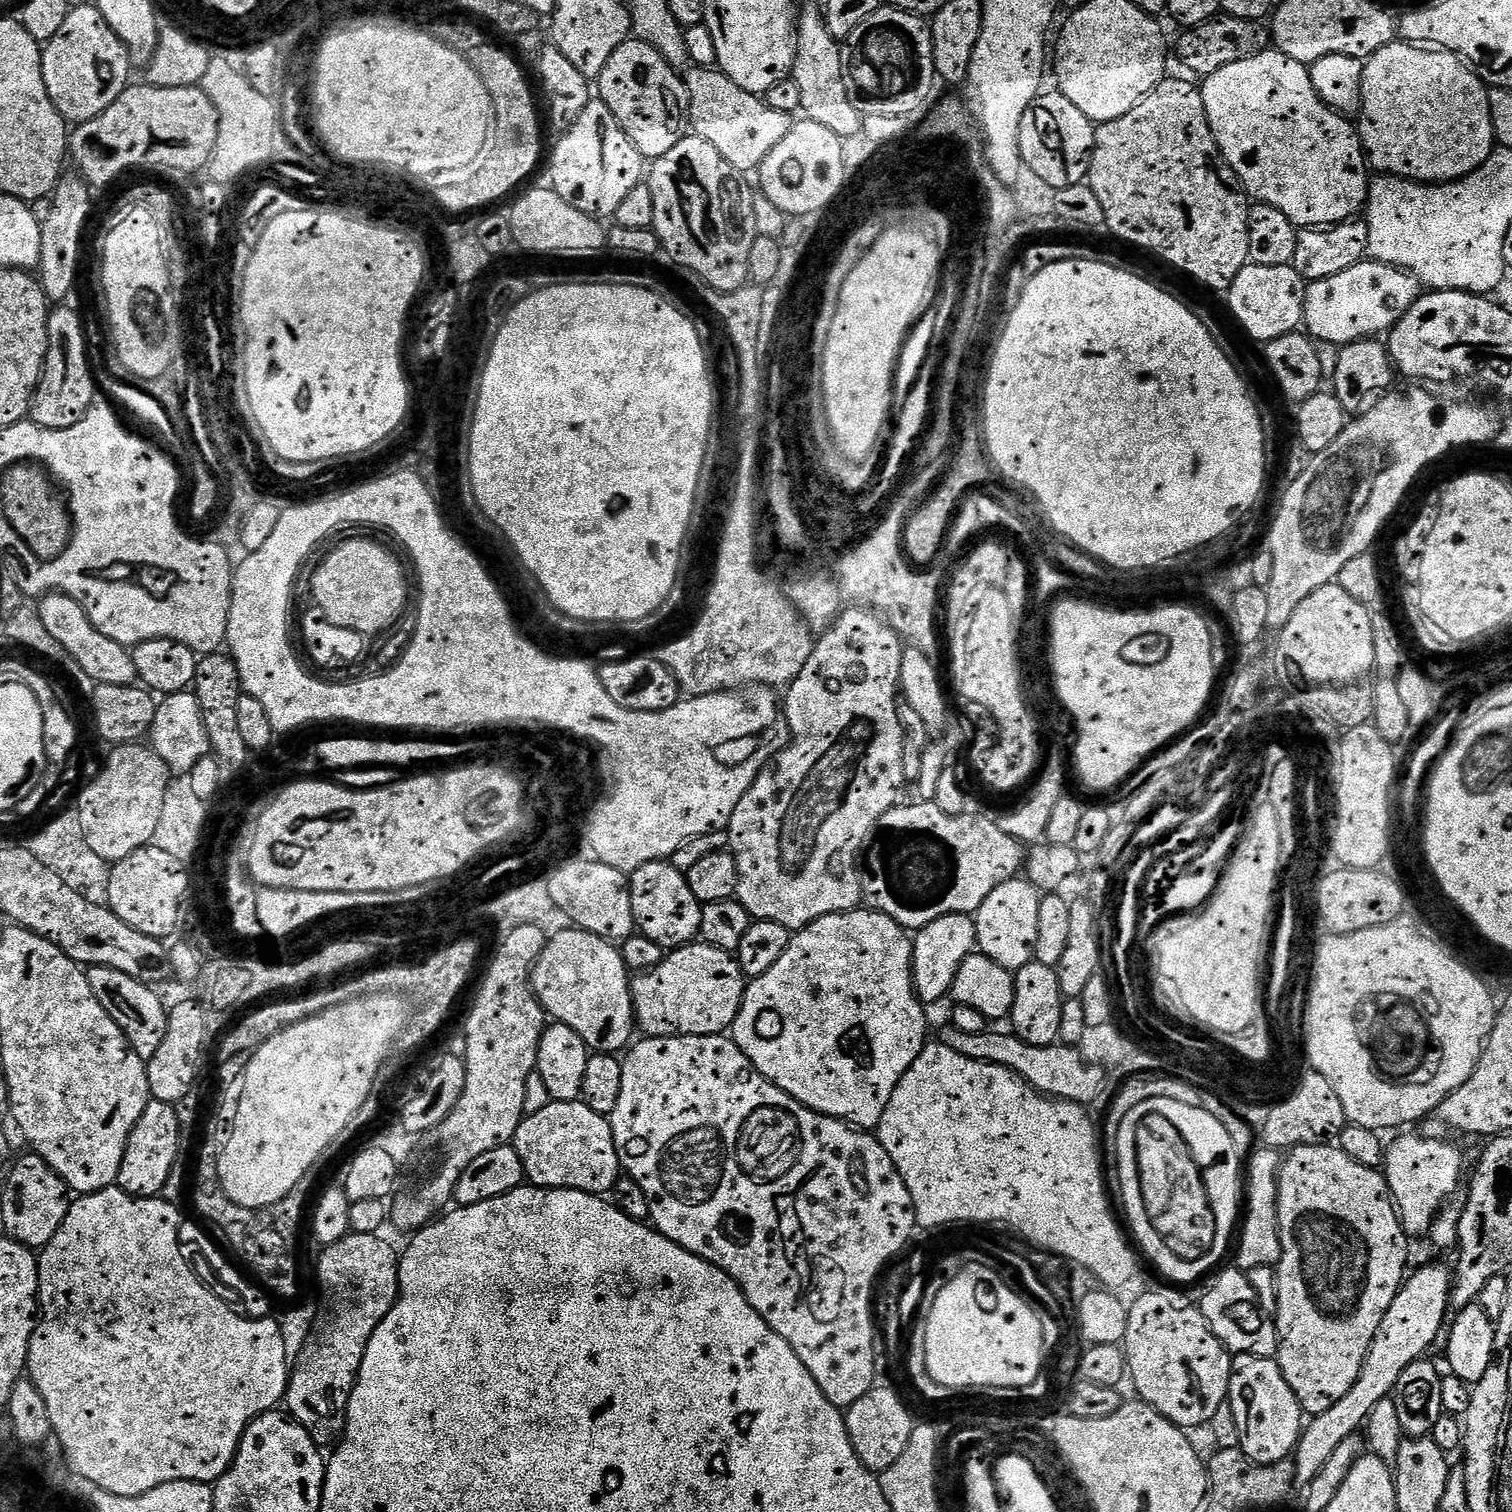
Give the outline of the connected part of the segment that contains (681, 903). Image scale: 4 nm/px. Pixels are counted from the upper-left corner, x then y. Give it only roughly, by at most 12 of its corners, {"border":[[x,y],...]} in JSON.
{"border":[[668,860],[631,873],[636,932],[665,950],[699,937],[702,906]]}

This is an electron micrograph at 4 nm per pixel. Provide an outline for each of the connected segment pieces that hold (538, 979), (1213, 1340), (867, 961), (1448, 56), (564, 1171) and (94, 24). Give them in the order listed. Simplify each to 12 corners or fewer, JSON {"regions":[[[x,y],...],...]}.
{"regions":[[[553,932],[532,993],[592,1052],[620,1054],[637,1027],[619,947]],[[1144,1292],[1122,1347],[1135,1395],[1211,1425],[1233,1357],[1199,1307]],[[881,912],[799,929],[730,1038],[875,1130],[929,1039]],[[1407,42],[1364,61],[1377,173],[1469,176],[1494,150],[1488,88]],[[581,1099],[527,1113],[511,1147],[534,1188],[603,1197],[611,1119]],[[92,2],[43,45],[42,78],[76,126],[129,87],[126,46]]]}

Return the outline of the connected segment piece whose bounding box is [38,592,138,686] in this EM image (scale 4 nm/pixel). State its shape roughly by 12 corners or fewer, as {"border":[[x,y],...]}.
{"border":[[64,592],[39,597],[46,631],[95,684],[137,683],[131,651]]}

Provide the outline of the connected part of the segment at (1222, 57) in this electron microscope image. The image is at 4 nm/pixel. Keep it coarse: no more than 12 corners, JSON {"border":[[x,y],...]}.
{"border":[[1217,14],[1179,33],[1200,78],[1265,51],[1267,23]]}

